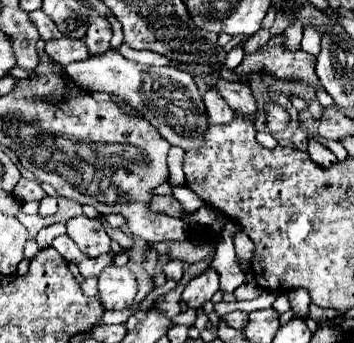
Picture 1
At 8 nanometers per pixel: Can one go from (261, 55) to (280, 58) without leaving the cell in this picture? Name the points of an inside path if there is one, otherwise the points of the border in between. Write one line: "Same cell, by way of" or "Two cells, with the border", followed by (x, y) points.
Same cell, by way of (271, 58)

